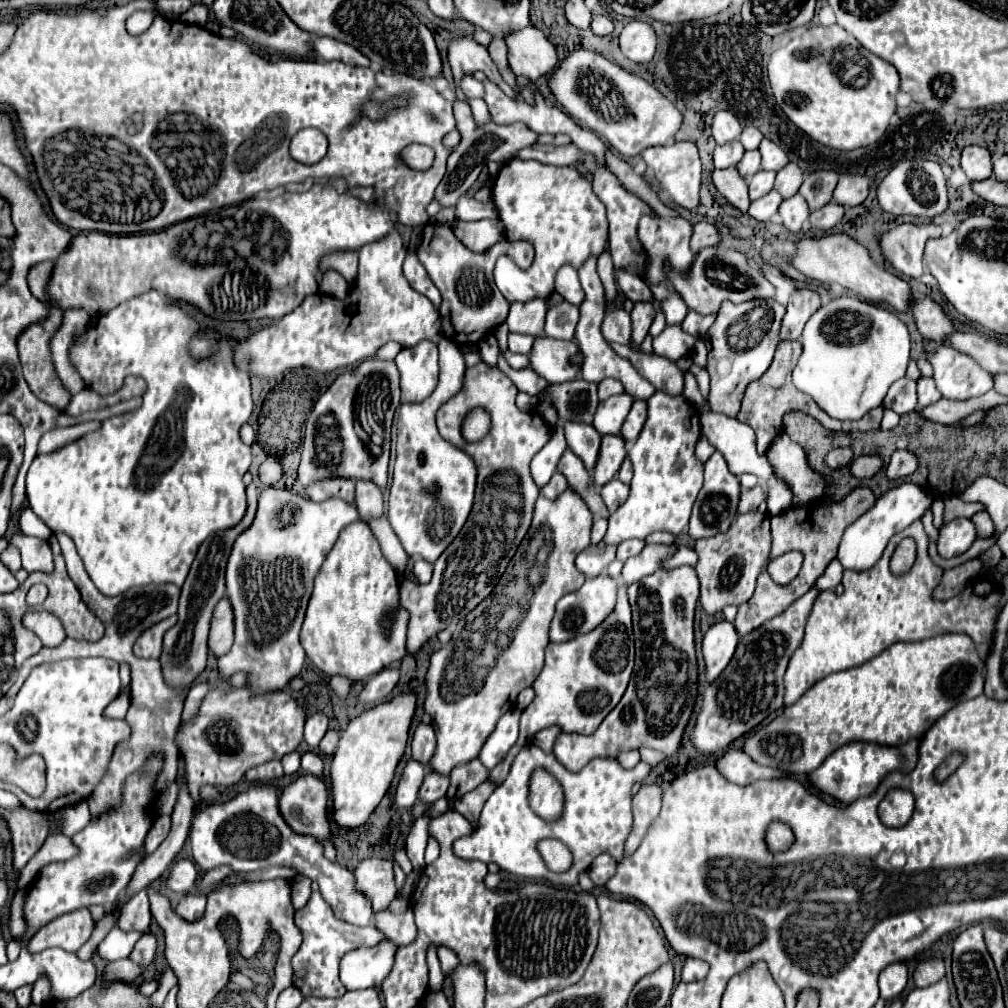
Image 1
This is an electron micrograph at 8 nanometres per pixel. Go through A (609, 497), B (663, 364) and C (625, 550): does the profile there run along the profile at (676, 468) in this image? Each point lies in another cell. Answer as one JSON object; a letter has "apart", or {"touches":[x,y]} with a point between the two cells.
{"A":{"touches":[624,501]},"B":{"touches":[668,393]},"C":{"touches":[630,538]}}

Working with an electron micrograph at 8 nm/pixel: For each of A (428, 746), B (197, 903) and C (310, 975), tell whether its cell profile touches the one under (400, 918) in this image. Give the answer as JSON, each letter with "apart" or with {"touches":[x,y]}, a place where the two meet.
{"A":"apart","B":"apart","C":{"touches":[379,930]}}

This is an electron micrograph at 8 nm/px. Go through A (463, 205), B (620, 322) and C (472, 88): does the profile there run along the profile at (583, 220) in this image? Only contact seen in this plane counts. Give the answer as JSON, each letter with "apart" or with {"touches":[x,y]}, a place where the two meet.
{"A":{"touches":[495,207]},"B":"apart","C":"apart"}

